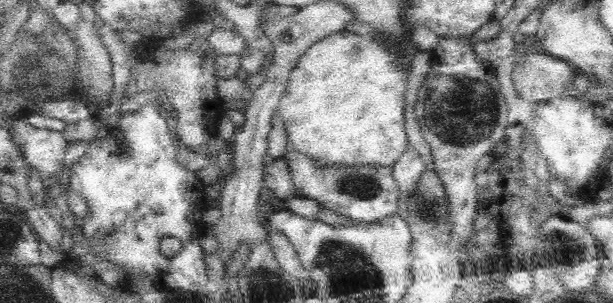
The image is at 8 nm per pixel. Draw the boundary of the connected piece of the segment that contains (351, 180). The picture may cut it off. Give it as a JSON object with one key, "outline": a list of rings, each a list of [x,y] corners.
{"outline":[[[291,145],[286,147],[283,157],[287,160],[299,198],[319,201],[325,209],[333,209],[335,213],[363,221],[363,224],[373,224],[396,213],[400,193],[390,167],[321,165]]]}

